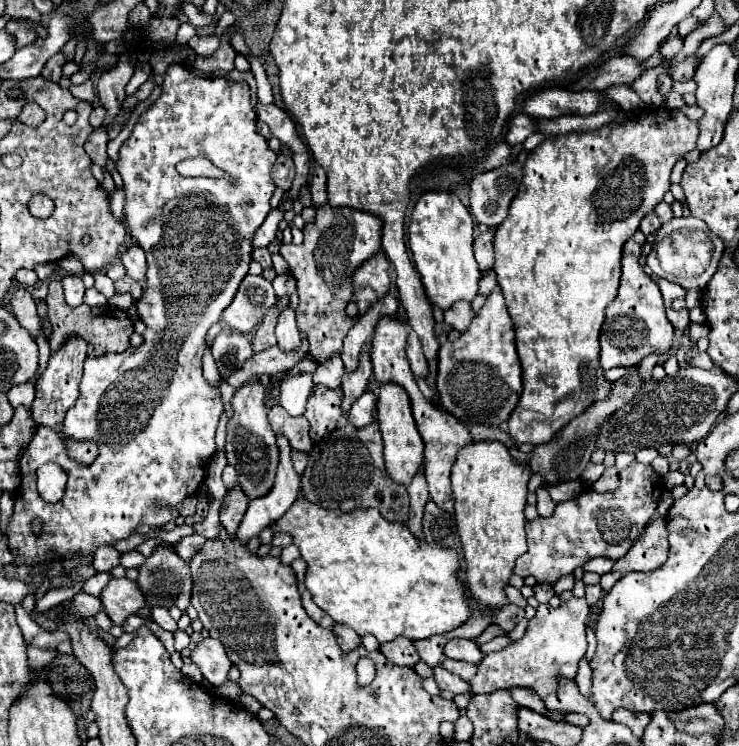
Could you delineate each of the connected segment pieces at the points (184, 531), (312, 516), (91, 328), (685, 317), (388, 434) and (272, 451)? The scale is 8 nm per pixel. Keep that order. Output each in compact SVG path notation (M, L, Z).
M184 524L180 527L175 527L175 529L173 529L172 531L151 531L146 534L146 537L147 539L160 538L167 543L175 544L179 542L183 537L193 533L195 533L194 529L190 528L190 526L187 524Z
M298 498L286 512L286 518L272 524L272 530L294 536L294 544L308 564L306 588L312 592L316 606L320 606L334 622L350 626L360 636L372 634L380 644L392 642L398 636L418 640L448 634L466 624L472 614L470 602L466 602L466 590L458 580L460 556L456 550L430 546L424 540L418 540L406 524L388 522L374 508L352 512L324 510L306 502L306 498Z
M56 278L56 280L50 280L48 284L48 296L46 296L46 304L48 304L48 318L50 318L50 324L54 328L52 332L52 338L50 338L50 350L58 350L64 340L70 336L70 334L78 334L82 336L88 344L94 344L100 352L124 352L130 348L130 334L134 332L134 326L132 326L132 320L126 316L124 310L120 308L114 308L110 304L102 306L102 308L92 308L88 304L82 304L78 308L72 308L66 304L64 300L64 294L62 294L62 282Z
M669 307L666 308L666 314L675 329L684 331L690 323L689 311L686 308L676 311Z
M394 382L382 384L378 400L376 400L376 412L378 412L380 432L382 432L382 438L384 438L386 470L388 470L388 474L394 482L408 486L410 478L418 472L418 468L422 464L422 452L424 452L424 442L422 442L422 438L416 430L416 422L412 418L408 392Z
M242 386L234 400L232 400L234 416L228 422L228 436L226 436L226 458L228 464L232 464L238 472L238 484L242 486L248 500L266 496L272 490L276 466L278 466L278 446L276 446L276 434L272 432L268 418L266 418L266 406L264 406L264 386Z

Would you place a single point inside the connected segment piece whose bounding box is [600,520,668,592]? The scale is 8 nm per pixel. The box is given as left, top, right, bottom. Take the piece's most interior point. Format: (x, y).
(650, 551)

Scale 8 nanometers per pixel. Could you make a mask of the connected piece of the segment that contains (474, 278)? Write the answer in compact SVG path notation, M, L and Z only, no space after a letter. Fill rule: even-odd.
M424 192L412 212L408 240L416 270L422 276L426 294L434 306L448 310L456 300L472 302L478 292L480 270L472 254L474 218L452 192Z

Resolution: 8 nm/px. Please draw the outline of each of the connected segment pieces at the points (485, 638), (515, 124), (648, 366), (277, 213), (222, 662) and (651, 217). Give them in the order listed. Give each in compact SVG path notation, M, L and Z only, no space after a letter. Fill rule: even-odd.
M491 623L486 630L475 639L475 642L478 646L489 642L497 636L505 636L507 633L504 630L501 630L497 625Z
M514 114L508 122L508 132L504 136L504 142L510 146L522 144L530 134L534 134L534 122L530 116L526 114Z
M651 354L643 358L638 365L640 374L642 374L642 378L644 378L644 380L648 380L648 378L650 378L650 372L652 372L652 368L659 363L659 355L656 354Z
M276 208L270 210L270 214L266 216L266 222L258 228L258 234L254 236L254 248L268 246L276 238L276 230L278 230L278 224L282 218L284 218L282 210L276 210Z
M204 638L202 642L196 644L190 658L200 668L200 672L204 674L204 678L210 684L216 686L216 684L226 682L226 674L228 674L232 662L228 660L222 642L214 640L214 638Z
M650 212L648 216L644 216L644 220L640 222L640 232L644 234L644 236L650 236L650 234L654 234L654 232L658 232L658 228L660 228L662 224L660 224L660 220L658 220L658 216L654 214L654 212Z

